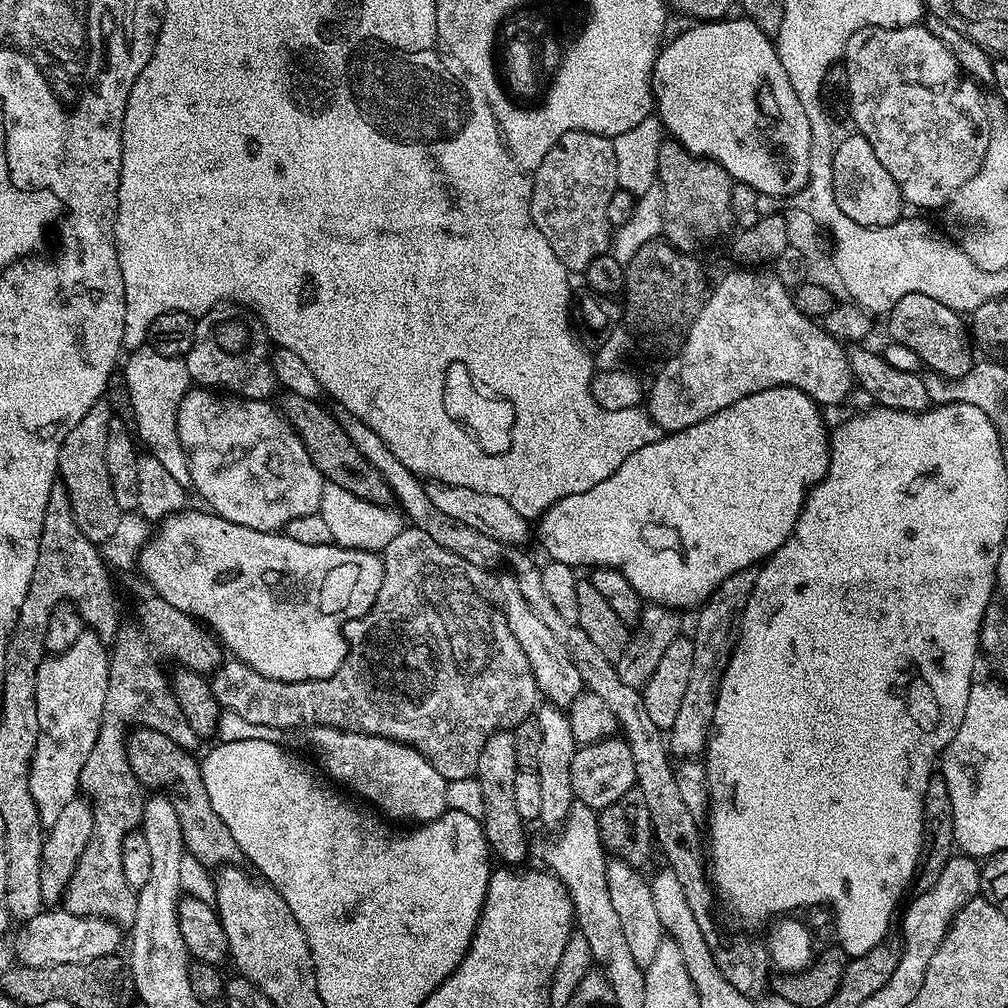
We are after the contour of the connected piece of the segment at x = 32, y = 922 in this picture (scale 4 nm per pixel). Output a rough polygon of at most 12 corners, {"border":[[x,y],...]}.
{"border":[[45,910],[14,943],[25,968],[115,956],[121,925]]}

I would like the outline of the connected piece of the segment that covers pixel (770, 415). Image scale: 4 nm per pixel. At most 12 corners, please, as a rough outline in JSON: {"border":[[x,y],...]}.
{"border":[[802,390],[750,394],[543,512],[547,559],[695,609],[828,469]]}

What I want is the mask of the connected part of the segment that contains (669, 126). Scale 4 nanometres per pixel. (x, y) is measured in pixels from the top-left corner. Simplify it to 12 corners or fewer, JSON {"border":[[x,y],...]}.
{"border":[[745,16],[661,47],[658,118],[765,197],[799,195],[810,122]]}

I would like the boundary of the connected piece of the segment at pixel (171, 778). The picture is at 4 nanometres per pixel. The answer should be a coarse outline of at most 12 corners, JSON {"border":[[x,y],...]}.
{"border":[[133,727],[128,761],[141,785],[170,793],[187,855],[241,859],[210,806],[200,760],[174,738]]}

